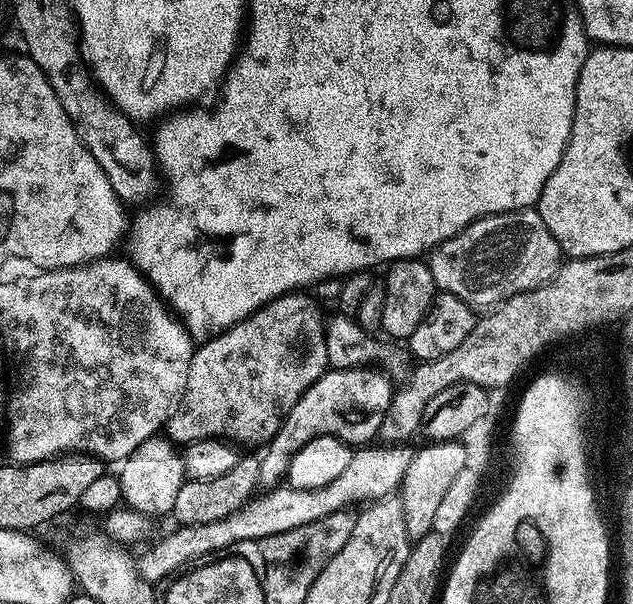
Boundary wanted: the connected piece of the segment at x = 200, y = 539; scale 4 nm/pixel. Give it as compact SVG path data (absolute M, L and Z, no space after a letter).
M368 444L363 448L357 449L352 455L346 472L342 472L342 476L338 476L338 480L330 480L330 484L326 484L322 488L299 490L293 486L281 484L269 489L262 498L258 499L259 497L257 497L255 500L250 500L241 510L226 516L222 520L214 520L210 524L198 524L197 526L177 525L175 527L176 530L170 531L161 542L154 543L144 555L139 555L140 575L147 582L155 584L161 582L164 578L169 578L173 572L181 570L181 568L187 566L189 562L194 561L196 558L223 550L224 547L235 542L254 540L262 536L278 536L278 532L290 532L290 528L302 528L302 524L314 524L314 520L322 520L322 516L330 516L339 510L355 507L355 502L371 504L378 498L387 498L395 495L400 489L400 481L406 476L406 468L410 464L413 451L411 449L407 450L409 447L404 444L376 445Z

